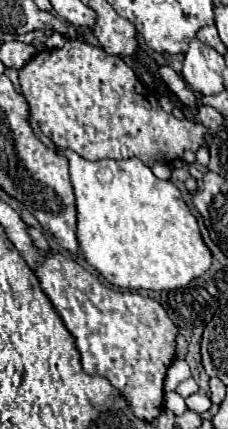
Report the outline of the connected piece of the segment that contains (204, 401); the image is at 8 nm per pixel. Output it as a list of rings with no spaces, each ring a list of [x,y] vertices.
[[[199,393],[187,397],[185,403],[187,403],[187,407],[189,407],[191,411],[197,411],[197,413],[205,413],[205,411],[211,407],[209,397],[207,397],[207,395],[199,395]]]

